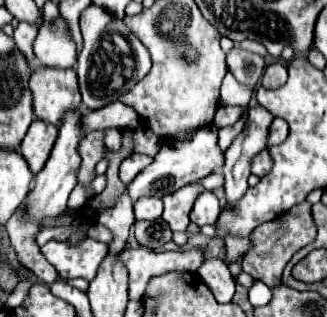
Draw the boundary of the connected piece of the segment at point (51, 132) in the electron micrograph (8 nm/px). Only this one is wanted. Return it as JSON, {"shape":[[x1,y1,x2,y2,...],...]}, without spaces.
{"shape":[[38,118,32,122,30,130,26,132,26,136,20,144,20,152,26,158,26,162,34,174,38,174,44,168,56,136,58,136,58,126,40,122]]}

